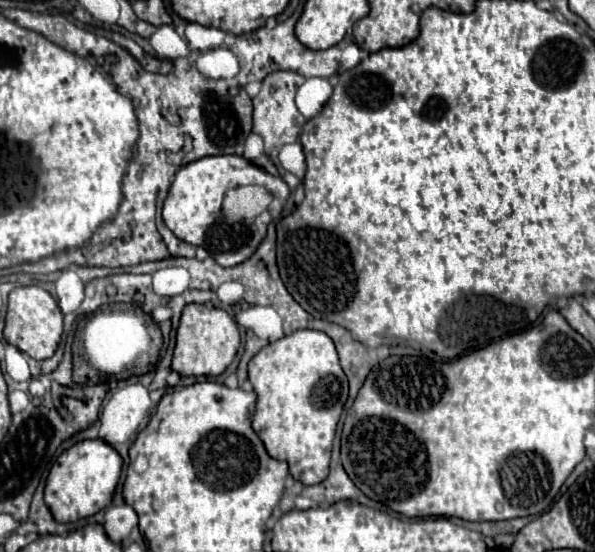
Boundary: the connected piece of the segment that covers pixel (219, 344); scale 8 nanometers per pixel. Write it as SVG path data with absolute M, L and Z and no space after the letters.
M189 303L189 305L185 305L181 321L179 321L171 369L179 375L217 377L233 361L233 357L239 349L239 343L241 341L239 341L237 323L231 315L227 315L223 309L217 309L217 307Z

